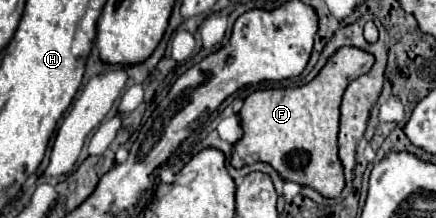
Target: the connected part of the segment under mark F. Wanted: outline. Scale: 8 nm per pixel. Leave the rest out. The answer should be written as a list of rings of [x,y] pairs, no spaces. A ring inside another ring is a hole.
[[[345,46],[339,48],[305,86],[251,92],[239,110],[243,136],[233,146],[231,166],[243,168],[253,162],[267,162],[283,180],[309,186],[325,198],[337,198],[345,186],[343,166],[337,158],[341,96],[351,80],[371,70],[373,62],[375,58],[371,54]]]

